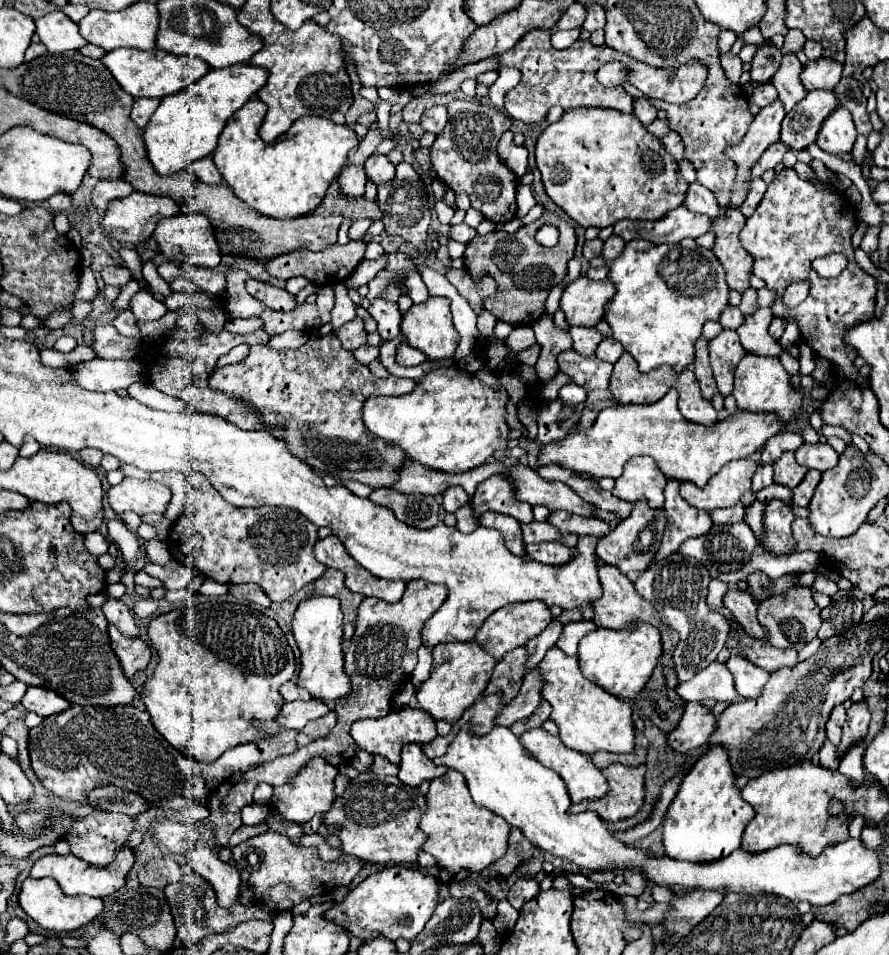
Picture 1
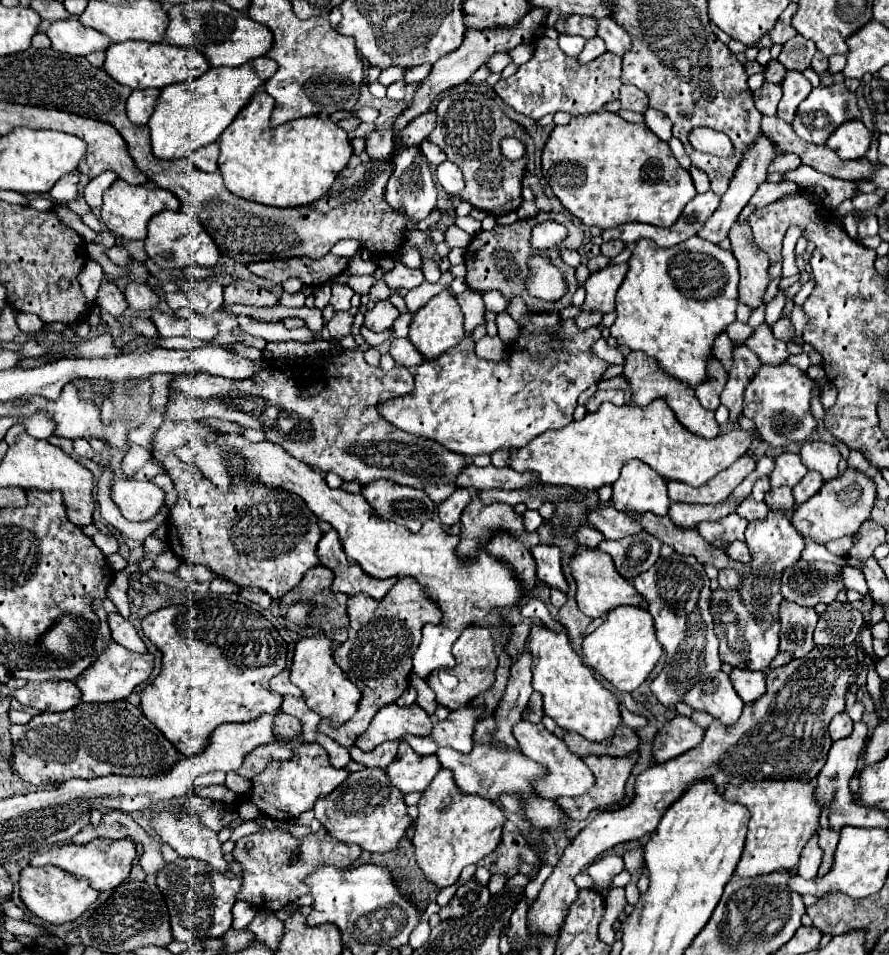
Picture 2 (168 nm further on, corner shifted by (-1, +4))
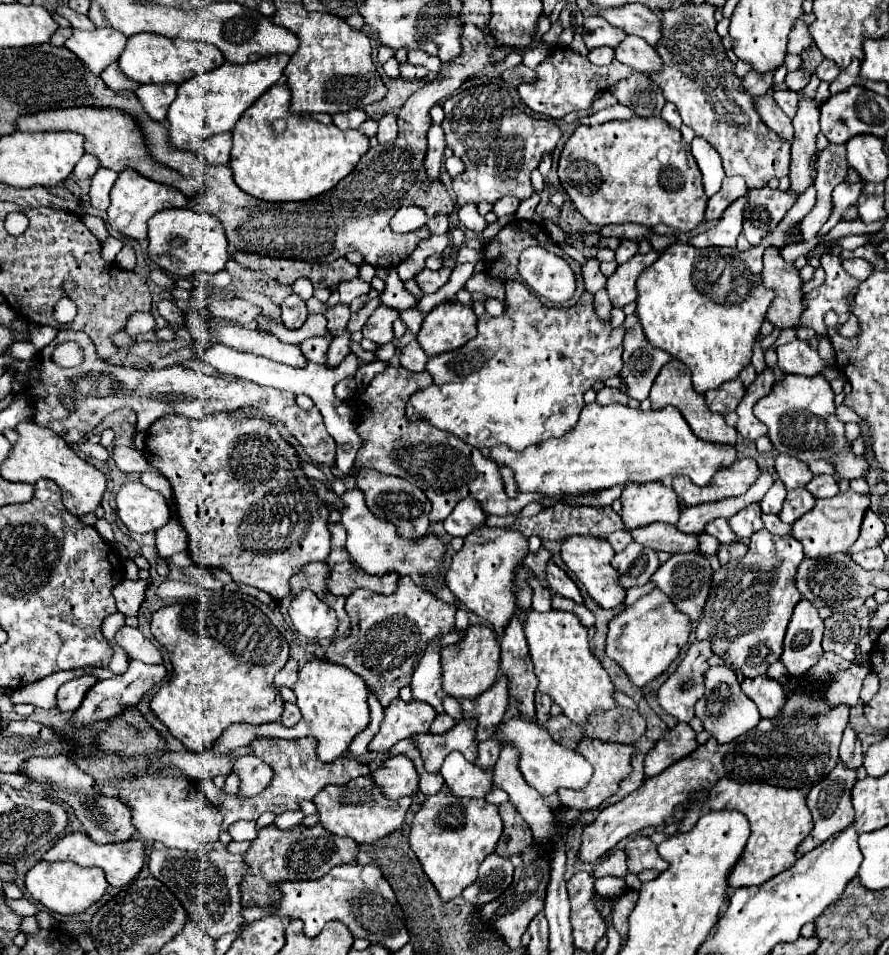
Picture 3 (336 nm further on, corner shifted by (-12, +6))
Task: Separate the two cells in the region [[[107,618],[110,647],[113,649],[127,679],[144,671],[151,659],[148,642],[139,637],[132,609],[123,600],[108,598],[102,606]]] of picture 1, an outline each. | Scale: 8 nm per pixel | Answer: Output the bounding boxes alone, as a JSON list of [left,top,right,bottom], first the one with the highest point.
[[102,598,140,639],[108,626,151,679]]

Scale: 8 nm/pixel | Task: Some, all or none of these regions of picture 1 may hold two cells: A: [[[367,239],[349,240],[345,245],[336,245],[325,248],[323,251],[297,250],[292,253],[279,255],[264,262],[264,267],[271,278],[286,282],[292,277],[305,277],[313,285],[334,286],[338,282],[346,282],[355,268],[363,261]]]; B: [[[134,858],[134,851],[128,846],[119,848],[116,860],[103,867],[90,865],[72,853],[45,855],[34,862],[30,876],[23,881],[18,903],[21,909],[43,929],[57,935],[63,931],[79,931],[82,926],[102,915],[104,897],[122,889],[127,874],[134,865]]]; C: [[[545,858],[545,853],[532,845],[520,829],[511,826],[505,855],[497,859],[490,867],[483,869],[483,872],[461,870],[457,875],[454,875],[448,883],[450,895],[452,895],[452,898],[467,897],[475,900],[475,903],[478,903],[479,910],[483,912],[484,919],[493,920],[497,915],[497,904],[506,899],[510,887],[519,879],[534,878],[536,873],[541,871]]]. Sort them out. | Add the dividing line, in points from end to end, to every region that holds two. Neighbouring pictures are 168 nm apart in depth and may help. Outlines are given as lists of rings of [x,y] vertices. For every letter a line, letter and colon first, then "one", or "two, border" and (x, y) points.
A: one
B: two, border (29, 876), (36, 878), (50, 876), (68, 895), (87, 894), (102, 899)
C: one

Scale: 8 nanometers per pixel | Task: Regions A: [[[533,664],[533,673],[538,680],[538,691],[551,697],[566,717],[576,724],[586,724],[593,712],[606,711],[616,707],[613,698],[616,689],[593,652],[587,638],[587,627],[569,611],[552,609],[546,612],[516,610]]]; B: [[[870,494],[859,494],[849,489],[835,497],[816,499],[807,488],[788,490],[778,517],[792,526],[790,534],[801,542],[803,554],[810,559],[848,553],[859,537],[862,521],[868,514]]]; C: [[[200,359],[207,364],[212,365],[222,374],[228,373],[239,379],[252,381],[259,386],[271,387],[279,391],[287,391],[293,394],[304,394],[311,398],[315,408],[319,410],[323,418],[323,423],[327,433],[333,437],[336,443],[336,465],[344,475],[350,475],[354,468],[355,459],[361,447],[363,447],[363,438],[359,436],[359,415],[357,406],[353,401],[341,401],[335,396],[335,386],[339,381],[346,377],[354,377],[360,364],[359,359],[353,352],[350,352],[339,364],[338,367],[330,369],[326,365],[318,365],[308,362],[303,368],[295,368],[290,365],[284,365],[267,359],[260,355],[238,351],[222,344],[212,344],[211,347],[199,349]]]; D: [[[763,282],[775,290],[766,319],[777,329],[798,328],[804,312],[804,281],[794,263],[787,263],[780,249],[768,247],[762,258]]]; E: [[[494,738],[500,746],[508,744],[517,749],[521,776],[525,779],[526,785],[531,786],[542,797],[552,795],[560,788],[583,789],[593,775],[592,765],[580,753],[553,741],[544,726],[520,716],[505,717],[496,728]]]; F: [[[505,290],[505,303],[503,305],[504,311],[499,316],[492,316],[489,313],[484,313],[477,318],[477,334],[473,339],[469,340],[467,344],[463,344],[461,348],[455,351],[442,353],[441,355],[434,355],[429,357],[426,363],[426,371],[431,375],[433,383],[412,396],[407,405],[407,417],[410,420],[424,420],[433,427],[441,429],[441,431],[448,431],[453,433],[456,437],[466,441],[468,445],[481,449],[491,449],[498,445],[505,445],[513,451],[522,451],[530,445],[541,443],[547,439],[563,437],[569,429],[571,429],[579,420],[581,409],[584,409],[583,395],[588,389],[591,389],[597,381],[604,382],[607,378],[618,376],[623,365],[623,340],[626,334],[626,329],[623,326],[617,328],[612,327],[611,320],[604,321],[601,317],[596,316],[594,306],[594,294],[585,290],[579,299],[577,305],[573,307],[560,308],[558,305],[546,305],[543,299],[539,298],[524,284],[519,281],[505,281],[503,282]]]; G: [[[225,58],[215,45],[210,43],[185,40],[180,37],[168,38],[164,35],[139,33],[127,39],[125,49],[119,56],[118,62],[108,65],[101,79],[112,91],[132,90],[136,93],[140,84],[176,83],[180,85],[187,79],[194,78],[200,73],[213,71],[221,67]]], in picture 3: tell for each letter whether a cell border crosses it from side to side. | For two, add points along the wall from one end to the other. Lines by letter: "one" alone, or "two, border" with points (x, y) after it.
A: one
B: two, border (816, 499), (810, 509), (792, 525)
C: one
D: one
E: one
F: one
G: two, border (118, 62), (117, 67), (139, 84)

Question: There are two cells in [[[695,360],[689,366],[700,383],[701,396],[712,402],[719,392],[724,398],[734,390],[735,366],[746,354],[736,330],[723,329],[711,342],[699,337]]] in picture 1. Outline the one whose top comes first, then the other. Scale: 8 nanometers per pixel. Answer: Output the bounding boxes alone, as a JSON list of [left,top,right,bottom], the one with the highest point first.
[[709,329,746,398],[689,336,718,402]]

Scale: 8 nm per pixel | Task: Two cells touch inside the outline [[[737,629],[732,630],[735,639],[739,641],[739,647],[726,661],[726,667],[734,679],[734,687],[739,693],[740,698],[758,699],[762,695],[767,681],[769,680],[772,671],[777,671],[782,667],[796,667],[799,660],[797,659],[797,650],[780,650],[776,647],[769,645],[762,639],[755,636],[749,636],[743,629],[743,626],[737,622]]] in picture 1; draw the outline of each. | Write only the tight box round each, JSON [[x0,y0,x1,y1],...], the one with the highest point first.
[[732,622,799,674],[726,652,770,700]]

